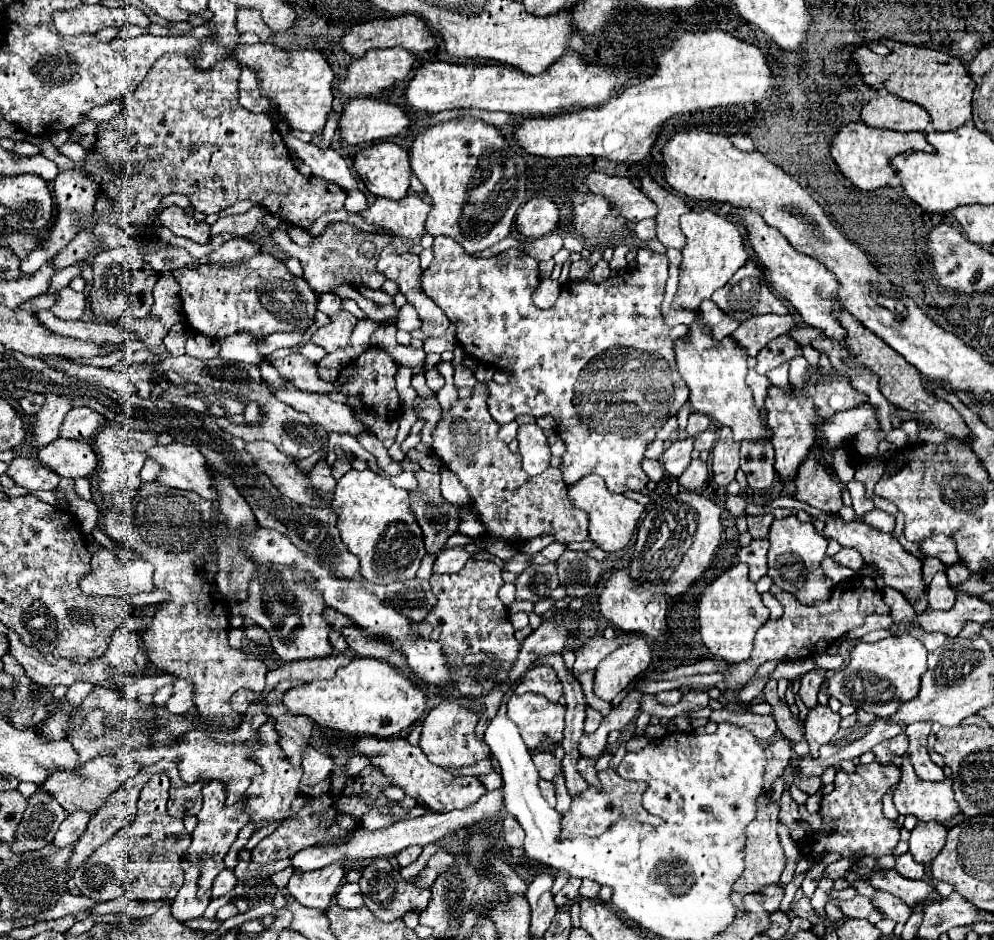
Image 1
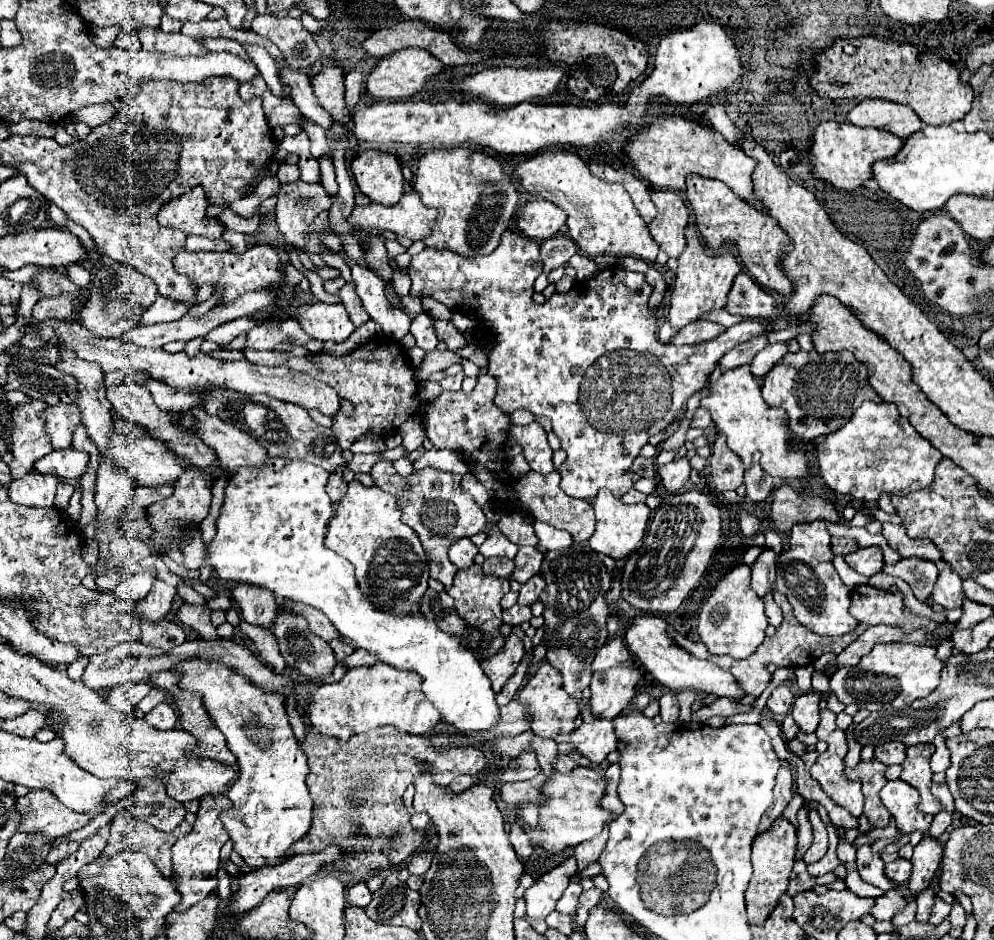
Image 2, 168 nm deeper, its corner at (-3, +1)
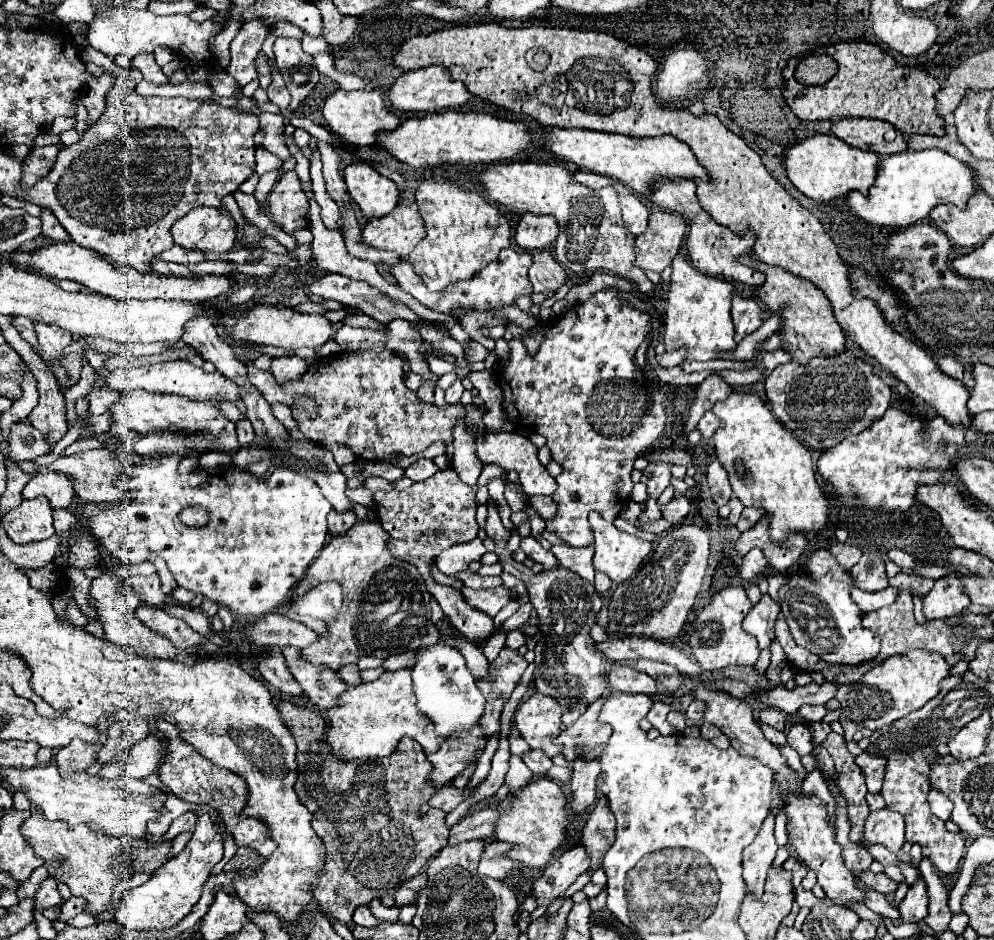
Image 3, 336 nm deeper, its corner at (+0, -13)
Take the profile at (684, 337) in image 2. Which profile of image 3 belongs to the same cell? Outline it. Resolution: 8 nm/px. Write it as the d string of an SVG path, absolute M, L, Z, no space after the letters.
M664 352L664 354L658 354L656 360L662 368L672 368L682 364L682 352Z

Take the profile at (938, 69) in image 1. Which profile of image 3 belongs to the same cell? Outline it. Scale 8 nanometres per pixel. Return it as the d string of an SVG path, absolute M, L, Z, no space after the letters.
M864 40L830 44L826 48L826 52L838 62L838 72L836 72L836 76L832 80L828 80L822 86L804 86L804 84L796 82L792 62L786 64L786 68L782 70L782 78L784 78L782 96L784 96L786 104L790 106L790 110L800 120L838 120L838 118L846 118L846 116L860 116L860 118L886 120L896 130L908 134L908 136L910 134L934 134L934 136L944 134L944 120L936 114L936 98L934 98L940 84L938 84L938 80L934 76L930 76L930 74L926 74L926 72L922 72L918 68L896 64L894 58L888 52L880 50L880 46L864 42Z

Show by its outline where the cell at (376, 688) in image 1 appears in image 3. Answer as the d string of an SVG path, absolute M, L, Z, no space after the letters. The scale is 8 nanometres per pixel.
M408 668L386 672L374 682L348 688L340 696L340 706L328 710L328 720L330 728L326 730L326 740L340 760L390 756L404 736L416 740L426 754L436 752L442 744L442 736L434 732L432 720L416 708L412 672Z

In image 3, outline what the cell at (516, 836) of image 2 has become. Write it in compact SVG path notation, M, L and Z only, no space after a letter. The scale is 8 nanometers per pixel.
M494 842L494 844L486 844L480 864L478 864L478 874L502 880L508 876L510 870L514 870L514 862L506 860L504 852L510 844L502 844L502 842Z

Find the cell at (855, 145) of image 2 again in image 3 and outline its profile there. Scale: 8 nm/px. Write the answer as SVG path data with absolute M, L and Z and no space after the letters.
M818 134L795 142L782 154L782 164L790 182L808 198L816 202L830 202L844 192L866 192L874 184L878 156L874 152L862 152L852 148L832 134Z

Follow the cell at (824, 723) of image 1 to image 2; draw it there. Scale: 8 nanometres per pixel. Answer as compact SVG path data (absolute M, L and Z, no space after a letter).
M827 708L821 710L821 722L819 722L815 734L817 734L819 740L825 740L825 742L827 742L827 750L825 750L823 754L819 754L817 762L811 766L811 776L821 782L821 788L825 790L825 794L827 794L833 802L837 802L839 806L843 806L845 810L849 810L855 818L861 816L861 814L863 814L861 784L859 784L859 782L849 782L849 780L843 776L843 770L845 770L845 766L843 766L843 756L847 754L847 740L845 740L845 732L837 728L837 724L835 724L835 714L833 714L831 710L827 710Z

